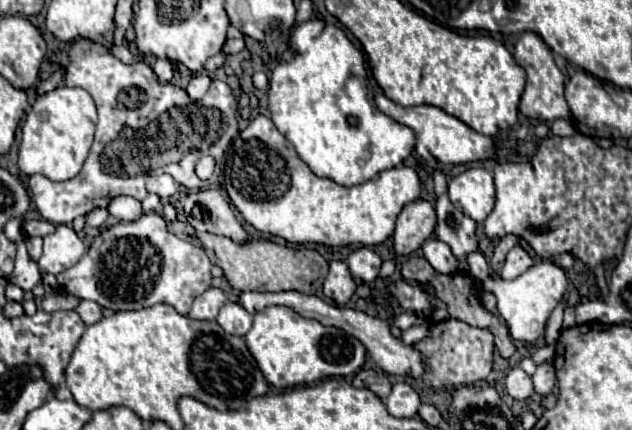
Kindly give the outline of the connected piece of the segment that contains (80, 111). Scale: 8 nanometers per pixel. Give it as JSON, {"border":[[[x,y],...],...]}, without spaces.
{"border":[[[58,86],[36,98],[26,122],[22,126],[22,140],[18,146],[18,168],[26,174],[42,174],[52,182],[74,178],[92,146],[96,128],[96,106],[84,88]]]}

